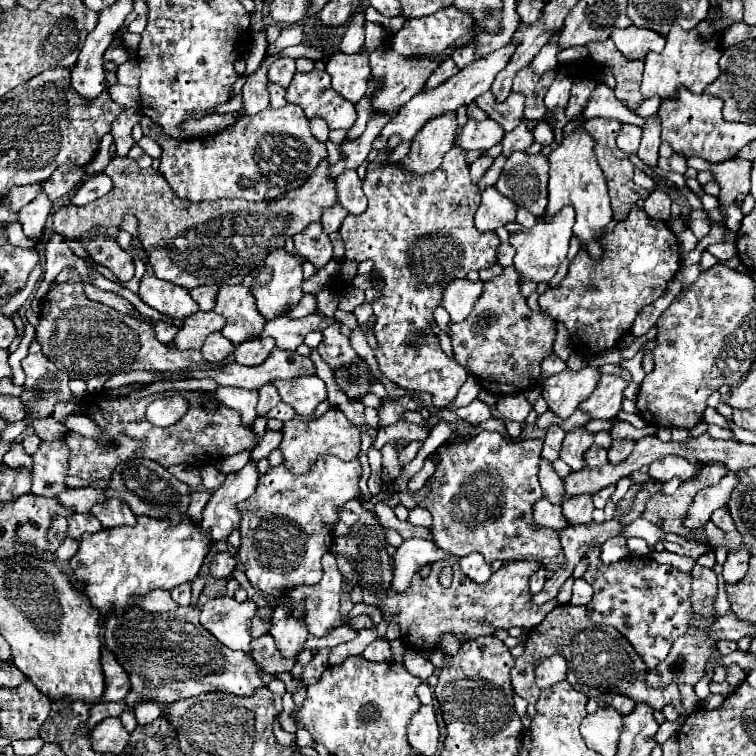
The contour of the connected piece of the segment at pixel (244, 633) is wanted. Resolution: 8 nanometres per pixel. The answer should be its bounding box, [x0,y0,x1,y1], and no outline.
[200,597,256,651]

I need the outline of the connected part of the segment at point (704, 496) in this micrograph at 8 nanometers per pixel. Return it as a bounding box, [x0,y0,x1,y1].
[684,473,738,529]

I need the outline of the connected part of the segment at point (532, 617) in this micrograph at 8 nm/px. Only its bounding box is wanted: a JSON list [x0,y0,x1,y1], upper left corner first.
[382,557,557,647]

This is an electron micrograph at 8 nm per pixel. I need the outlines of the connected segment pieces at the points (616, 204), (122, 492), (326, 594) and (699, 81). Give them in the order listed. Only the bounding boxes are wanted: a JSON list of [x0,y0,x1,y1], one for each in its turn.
[[584,117,650,221],[106,459,188,523],[274,553,342,637],[640,27,720,99]]

